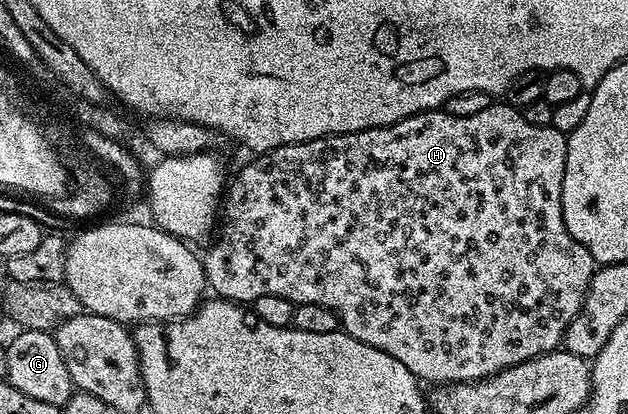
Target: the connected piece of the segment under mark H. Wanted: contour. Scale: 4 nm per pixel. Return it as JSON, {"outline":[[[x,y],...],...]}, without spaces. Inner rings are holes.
{"outline":[[[495,101],[492,107],[483,107],[480,111],[475,111],[472,115],[450,115],[447,109],[436,109],[433,111],[422,111],[416,115],[405,117],[393,125],[384,127],[374,127],[364,131],[354,131],[344,135],[326,135],[313,141],[304,143],[287,143],[284,147],[274,147],[272,151],[264,151],[248,167],[243,167],[239,171],[239,176],[235,180],[230,180],[225,191],[225,198],[221,203],[221,226],[218,228],[219,240],[208,249],[207,255],[202,256],[203,268],[207,274],[207,286],[220,299],[229,299],[233,303],[240,305],[254,304],[257,297],[285,297],[289,302],[296,305],[308,303],[318,307],[327,307],[334,311],[339,317],[342,330],[347,334],[357,337],[357,341],[365,341],[365,345],[373,345],[373,349],[381,349],[381,353],[389,353],[389,357],[397,357],[409,373],[413,373],[416,379],[424,384],[430,385],[454,385],[457,383],[474,383],[477,379],[488,379],[490,375],[501,373],[518,363],[524,363],[530,359],[535,359],[538,355],[544,355],[556,350],[562,344],[565,333],[577,317],[579,310],[583,308],[583,302],[587,299],[587,290],[591,284],[591,279],[596,273],[597,264],[589,249],[585,245],[576,243],[574,237],[565,229],[565,221],[561,213],[561,181],[565,181],[565,149],[567,148],[567,135],[557,128],[538,127],[529,121],[525,121],[522,110],[512,107],[506,101]]]}

